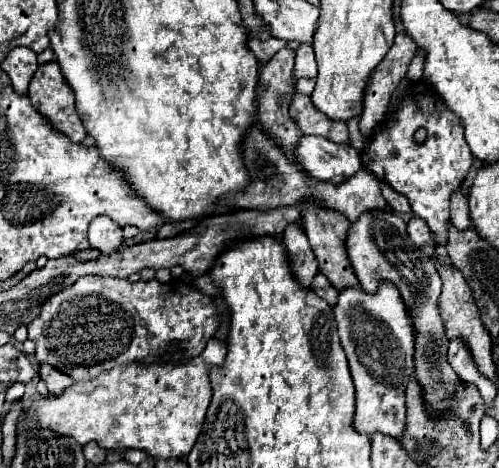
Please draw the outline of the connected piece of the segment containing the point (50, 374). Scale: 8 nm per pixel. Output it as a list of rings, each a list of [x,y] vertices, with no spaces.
[[[40,364],[40,372],[38,374],[46,382],[50,394],[54,394],[54,396],[58,396],[64,388],[74,384],[74,380],[68,374],[62,374],[60,370],[54,370],[52,366],[46,366],[46,364]]]

